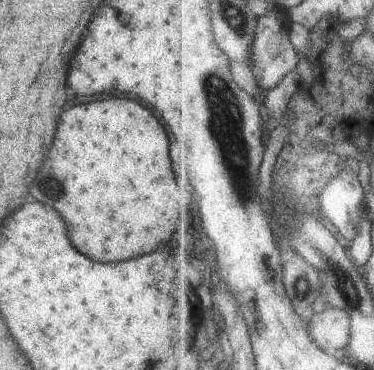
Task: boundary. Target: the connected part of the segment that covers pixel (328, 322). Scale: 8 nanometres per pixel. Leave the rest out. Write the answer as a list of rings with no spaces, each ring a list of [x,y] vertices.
[[[328,306],[327,310],[313,315],[308,323],[308,329],[322,349],[335,354],[350,345],[353,321],[348,311]]]

